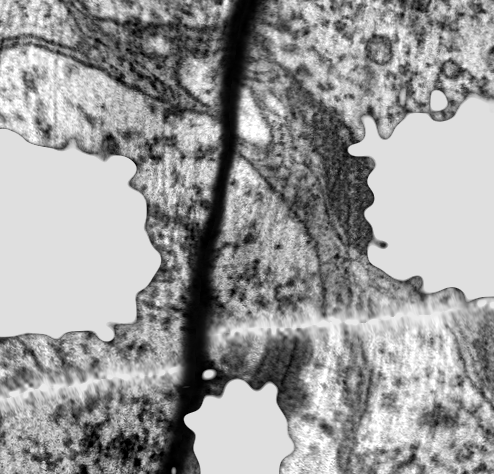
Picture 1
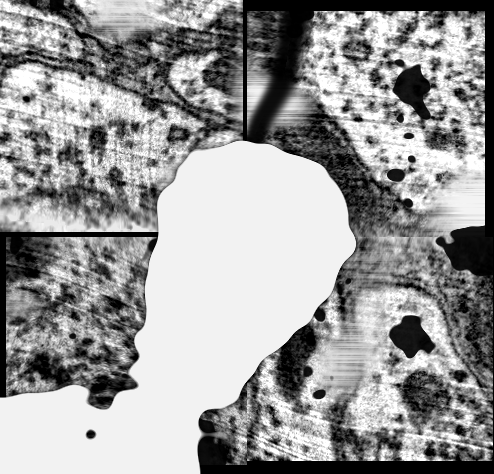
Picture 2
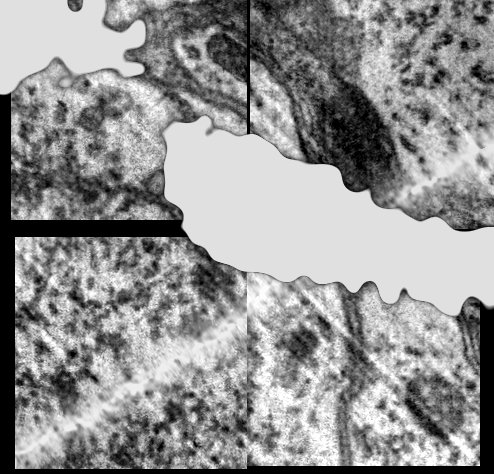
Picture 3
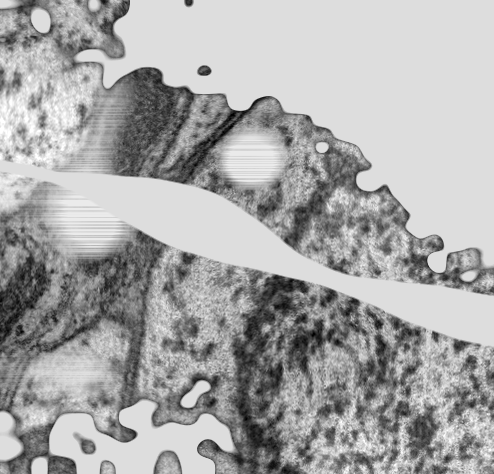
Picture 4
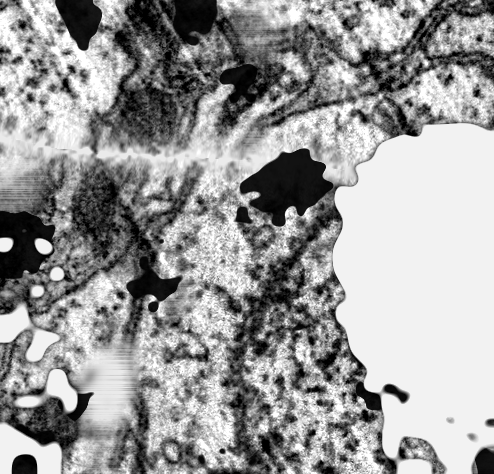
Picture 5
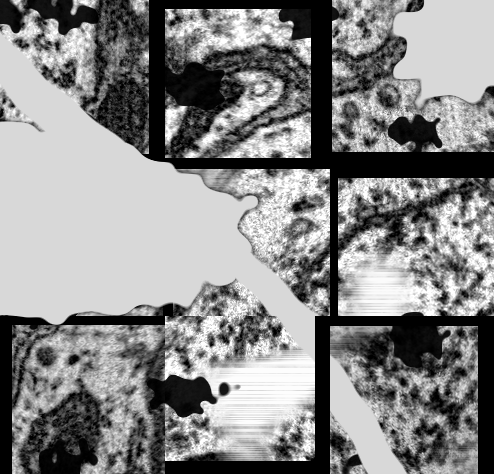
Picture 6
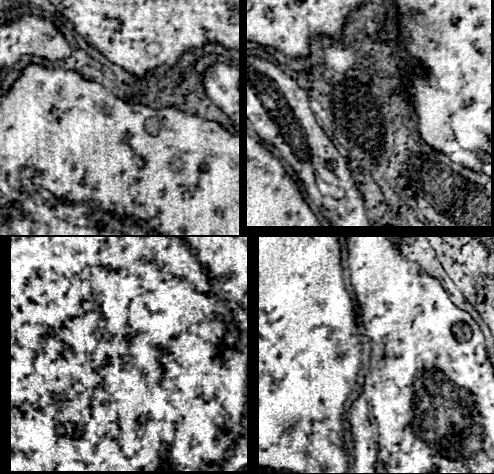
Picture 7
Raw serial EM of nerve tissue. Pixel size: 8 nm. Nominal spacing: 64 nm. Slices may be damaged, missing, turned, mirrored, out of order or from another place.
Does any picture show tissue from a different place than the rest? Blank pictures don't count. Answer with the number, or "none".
none

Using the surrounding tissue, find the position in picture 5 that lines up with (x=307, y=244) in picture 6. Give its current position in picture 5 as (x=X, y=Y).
(x=274, y=253)

